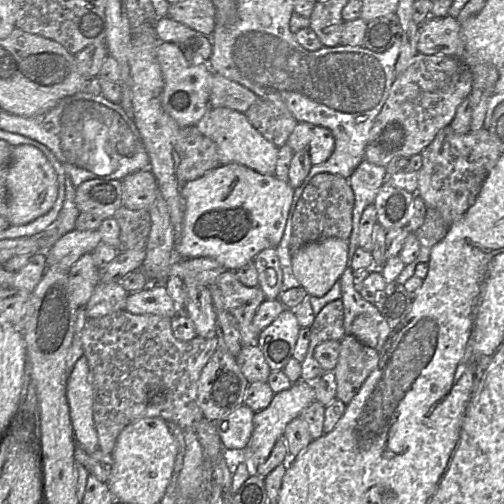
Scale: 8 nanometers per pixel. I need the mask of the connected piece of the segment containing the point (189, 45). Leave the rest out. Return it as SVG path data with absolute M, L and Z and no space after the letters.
M168 16L158 18L155 30L160 42L178 45L192 63L209 63L213 52L210 36L206 36Z

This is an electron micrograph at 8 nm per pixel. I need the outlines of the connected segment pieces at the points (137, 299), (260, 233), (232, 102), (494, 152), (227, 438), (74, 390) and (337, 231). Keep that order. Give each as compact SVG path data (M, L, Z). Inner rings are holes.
M150 284L140 291L131 292L125 310L133 314L155 314L169 319L184 313L183 308L177 307L169 296L164 284Z
M239 163L219 165L203 176L182 184L184 199L183 228L175 244L178 258L211 257L222 264L226 270L236 271L266 248L276 248L280 243L289 210L293 200L294 188L288 181L275 175L263 175Z
M213 72L210 78L210 108L226 107L245 113L258 99L248 88Z
M450 126L441 129L434 140L423 149L422 167L418 171L418 192L427 208L440 212L443 219L453 224L474 204L483 182L496 165L501 152L488 129L481 128L458 134Z
M241 405L225 418L211 421L216 425L224 449L244 449L247 447L254 429L254 412Z
M85 356L79 358L67 381L67 400L76 443L87 454L99 449L93 419L94 390Z
M327 172L315 175L302 192L293 214L289 249L292 255L302 246L335 237L349 241L352 232L355 195L346 179Z

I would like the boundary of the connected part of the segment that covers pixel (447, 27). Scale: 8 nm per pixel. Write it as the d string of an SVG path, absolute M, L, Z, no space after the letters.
M429 17L422 23L417 44L418 53L441 54L462 59L463 38L456 18Z

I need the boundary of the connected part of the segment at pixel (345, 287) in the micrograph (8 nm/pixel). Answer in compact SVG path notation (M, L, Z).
M348 266L340 277L342 293L341 300L344 307L343 324L345 333L350 334L352 323L358 315L369 315L377 324L379 337L378 344L375 349L380 351L390 338L391 329L375 304L366 301L357 290L356 286L354 285L353 271L353 268Z

